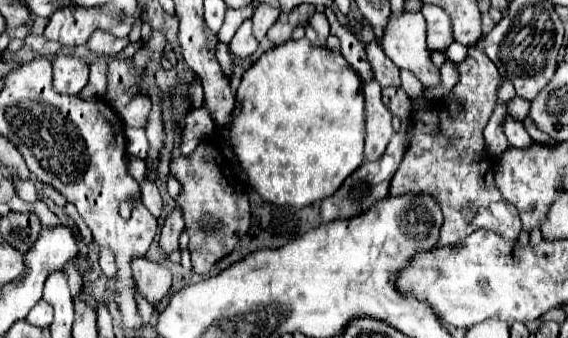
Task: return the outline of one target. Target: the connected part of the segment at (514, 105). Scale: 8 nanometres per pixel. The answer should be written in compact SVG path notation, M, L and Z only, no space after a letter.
M516 96L516 98L512 98L512 100L508 102L508 114L512 114L514 118L524 120L528 112L530 112L530 102L528 102L528 100L524 100L524 98L520 100L520 98Z

